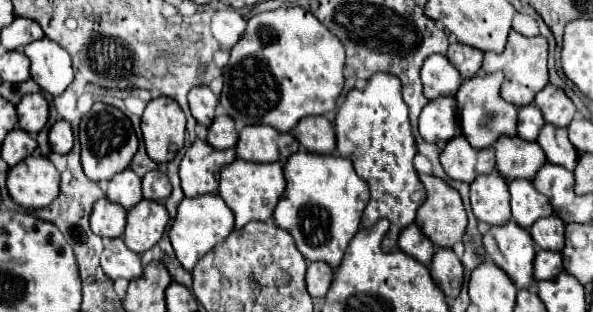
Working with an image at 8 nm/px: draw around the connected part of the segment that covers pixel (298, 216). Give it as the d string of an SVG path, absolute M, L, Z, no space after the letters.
M299 150L291 154L283 170L287 188L273 212L275 224L293 236L297 250L309 262L321 260L337 268L351 238L359 230L361 214L369 202L367 182L357 176L351 160L333 154Z

